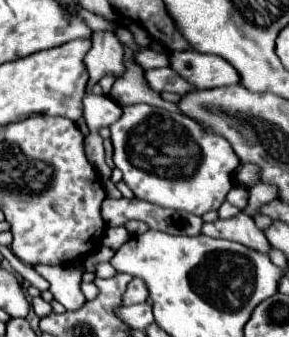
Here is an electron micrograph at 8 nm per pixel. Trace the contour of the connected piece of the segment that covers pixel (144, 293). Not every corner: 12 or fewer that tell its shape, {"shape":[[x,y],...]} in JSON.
{"shape":[[132,279],[122,297],[124,305],[144,303],[148,289],[142,279]]}

